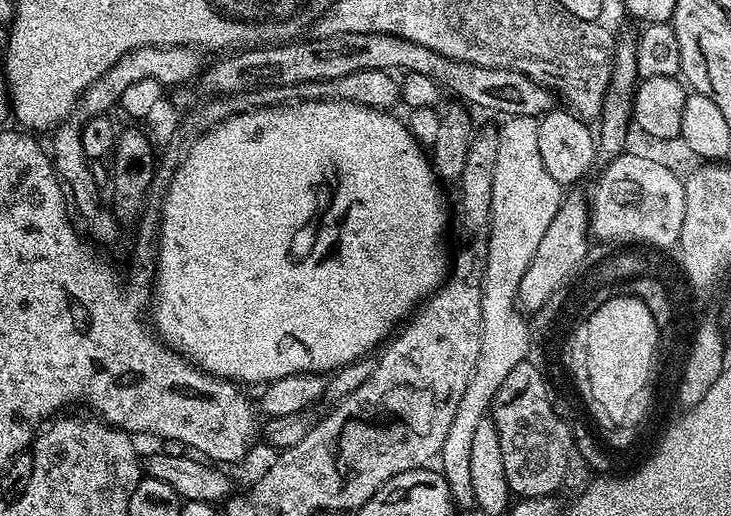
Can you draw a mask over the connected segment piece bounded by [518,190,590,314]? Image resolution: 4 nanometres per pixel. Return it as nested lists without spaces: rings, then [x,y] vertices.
[[[572,190],[565,195],[558,214],[554,214],[554,219],[550,221],[546,235],[542,237],[542,243],[522,278],[522,286],[518,288],[518,304],[525,313],[536,313],[552,296],[546,285],[575,277],[583,269],[583,260],[590,247],[590,200],[585,193],[583,196],[576,191],[580,190]]]

